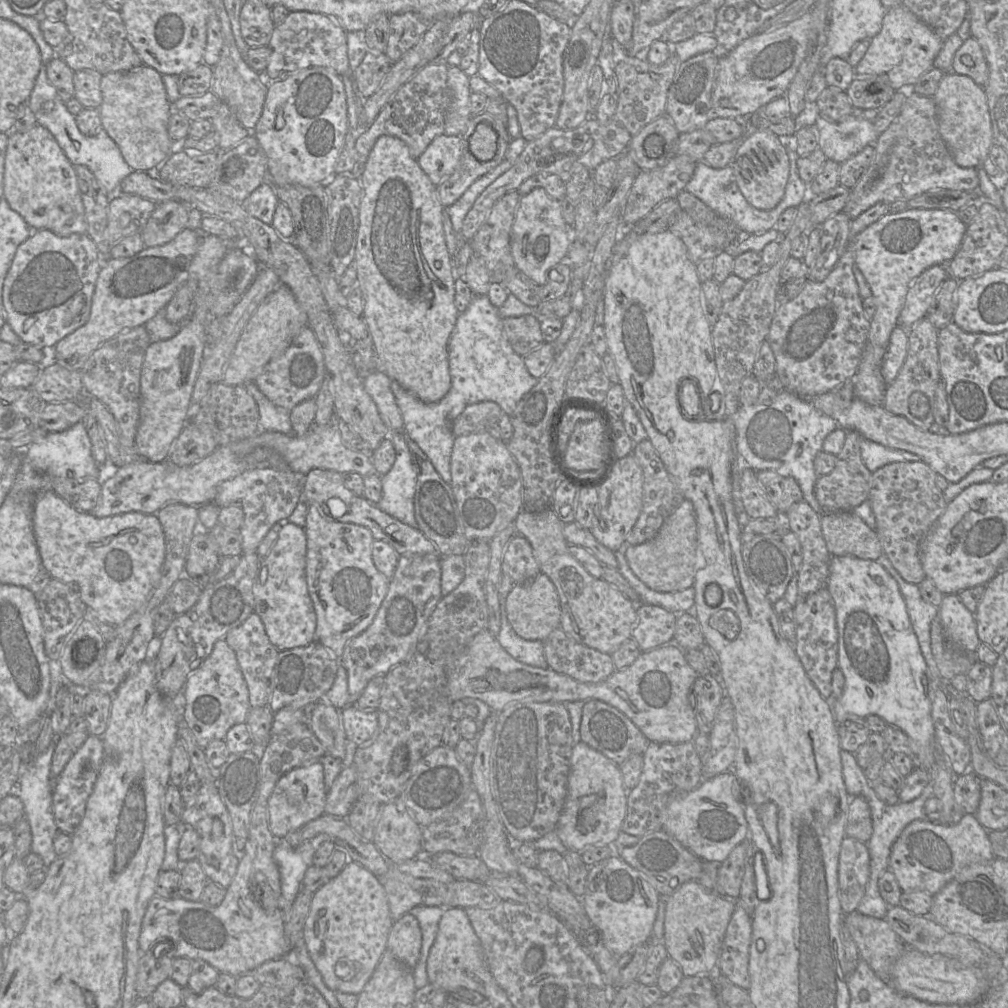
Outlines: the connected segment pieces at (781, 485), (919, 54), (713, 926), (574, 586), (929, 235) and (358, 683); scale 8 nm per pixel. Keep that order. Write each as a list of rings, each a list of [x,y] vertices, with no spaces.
[[[772,470],[756,471],[757,479],[778,515],[785,515],[796,502],[803,500],[802,491],[792,477],[781,476]]]
[[[900,4],[886,10],[881,30],[870,40],[865,55],[854,69],[855,74],[885,76],[895,91],[905,91],[933,66],[943,42],[927,24]]]
[[[697,881],[685,882],[667,898],[662,942],[668,956],[678,964],[684,976],[717,971],[723,939],[733,911],[731,899],[708,891]]]
[[[552,509],[537,513],[521,510],[514,520],[514,526],[516,534],[522,535],[530,543],[533,556],[541,573],[546,575],[556,588],[561,608],[560,625],[564,633],[578,643],[603,654],[610,656],[614,653],[626,639],[631,637],[637,621],[636,605],[603,579],[597,579],[590,575],[569,553],[569,544],[565,540],[562,532],[563,523],[558,519]]]
[[[911,208],[889,213],[861,231],[855,240],[854,264],[868,283],[875,302],[868,340],[853,378],[854,395],[870,405],[882,405],[887,384],[881,367],[893,329],[911,284],[928,268],[947,265],[958,251],[966,225],[956,212],[944,209]]]
[[[439,553],[399,555],[388,591],[372,623],[346,643],[340,657],[347,671],[349,705],[356,702],[373,677],[385,675],[413,653],[427,620],[442,597],[440,559]]]

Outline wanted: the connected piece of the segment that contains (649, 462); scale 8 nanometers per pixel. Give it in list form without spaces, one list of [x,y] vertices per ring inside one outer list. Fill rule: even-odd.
[[[649,439],[636,443],[633,454],[643,473],[643,502],[641,513],[625,539],[626,546],[639,545],[654,538],[664,521],[686,500]]]

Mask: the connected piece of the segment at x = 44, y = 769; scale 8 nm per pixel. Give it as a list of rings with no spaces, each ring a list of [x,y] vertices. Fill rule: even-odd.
[[[54,733],[54,740],[50,743],[48,748],[42,752],[28,767],[25,767],[18,779],[20,784],[19,798],[23,802],[25,818],[29,822],[32,836],[31,852],[42,858],[45,868],[48,868],[58,857],[53,846],[53,840],[58,832],[58,828],[55,824],[53,814],[53,783],[50,780],[50,769],[52,756],[59,737],[60,735],[56,735]]]

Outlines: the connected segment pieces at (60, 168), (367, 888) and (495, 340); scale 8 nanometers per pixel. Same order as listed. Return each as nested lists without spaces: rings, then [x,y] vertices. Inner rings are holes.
[[[35,125],[25,132],[10,132],[4,161],[3,197],[32,230],[48,230],[61,237],[85,234],[84,206],[73,167],[53,135],[43,126]]]
[[[348,861],[336,877],[331,878],[313,893],[302,937],[326,986],[335,993],[358,995],[387,950],[388,937],[393,924],[394,920],[391,917],[388,898],[381,880],[361,864]]]
[[[474,294],[468,308],[464,312],[459,313],[449,342],[451,388],[448,394],[440,401],[435,403],[423,402],[404,389],[397,381],[391,379],[391,390],[402,415],[404,432],[418,444],[442,479],[449,485],[451,483],[451,455],[456,438],[452,432],[454,420],[467,406],[487,401],[497,403],[506,414],[511,416],[519,401],[538,382],[538,379],[529,373],[523,361],[523,357],[518,355],[510,345],[503,330],[502,319],[503,318],[499,315],[498,308],[492,305],[488,294]]]

